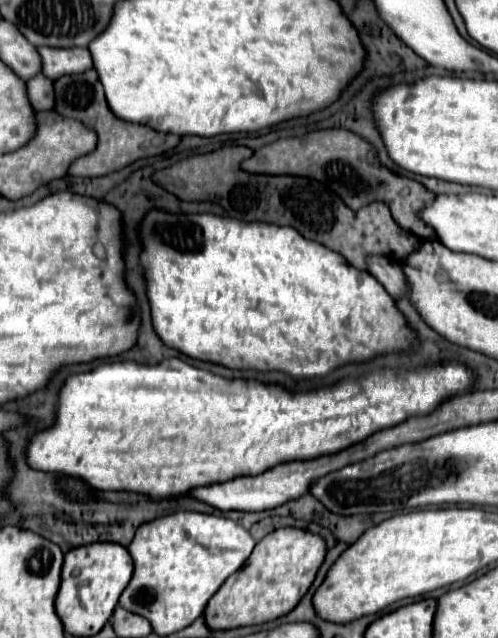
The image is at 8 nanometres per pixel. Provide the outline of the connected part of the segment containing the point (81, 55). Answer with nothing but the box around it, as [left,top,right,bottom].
[38,47,94,79]

